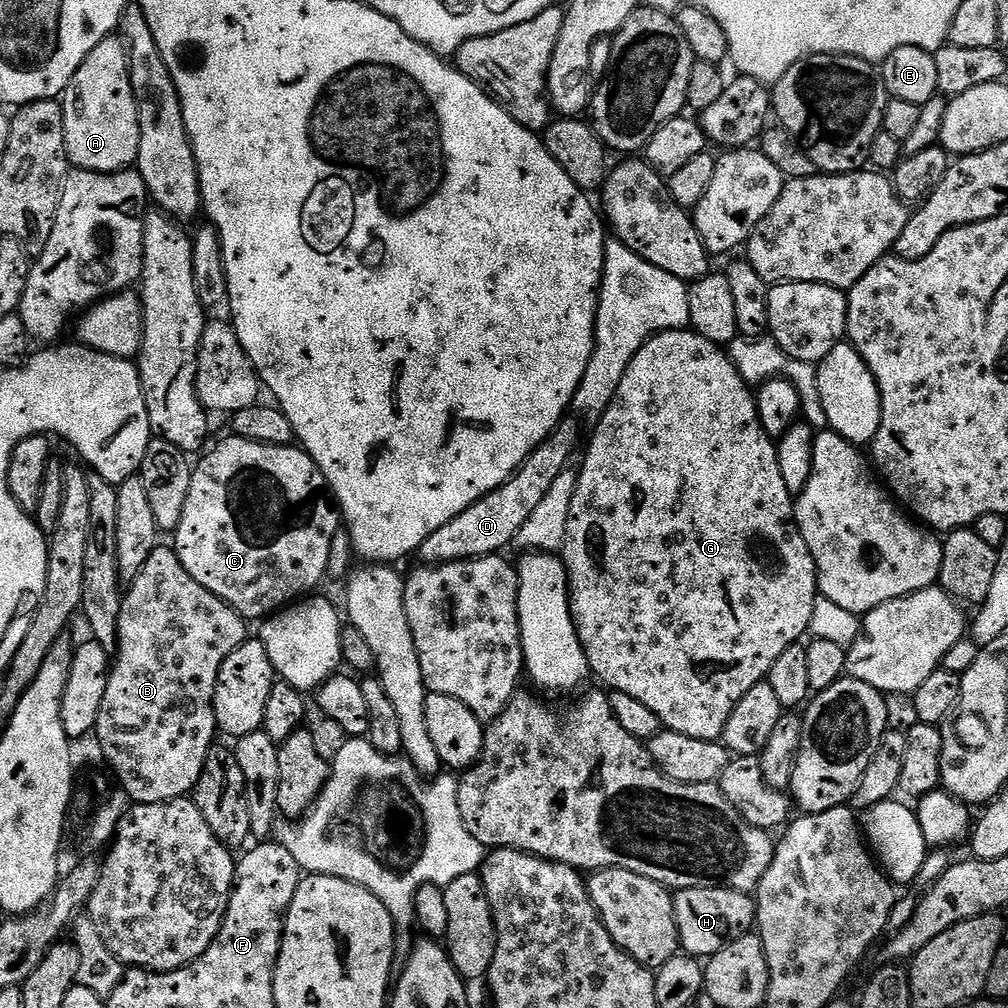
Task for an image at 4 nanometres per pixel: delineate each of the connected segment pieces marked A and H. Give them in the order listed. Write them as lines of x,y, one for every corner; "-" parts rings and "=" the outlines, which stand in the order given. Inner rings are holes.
109,38
98,42
98,46
90,50
90,54
74,74
70,86
62,93
62,103
65,150
72,166
84,168
87,172
119,172
135,165
136,155
140,149
140,119
136,95
132,89
130,53
123,39
=
681,888
674,896
676,925
680,935
680,948
689,956
707,958
718,954
732,940
747,936
756,928
756,902
749,893
735,892
732,888

